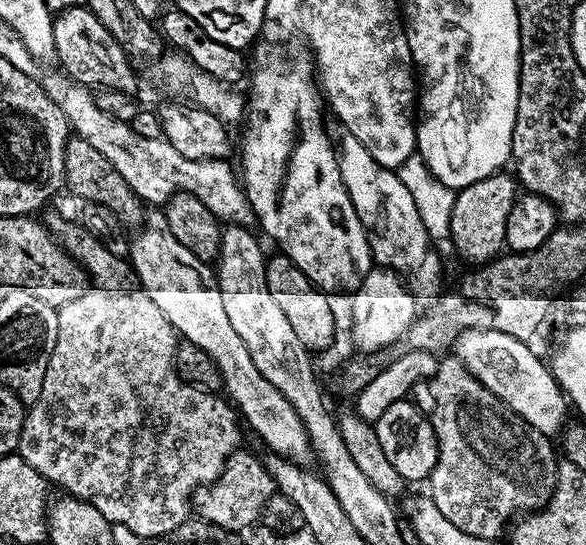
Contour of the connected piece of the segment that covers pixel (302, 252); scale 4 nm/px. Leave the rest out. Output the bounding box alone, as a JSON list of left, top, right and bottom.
[242,58,374,295]

